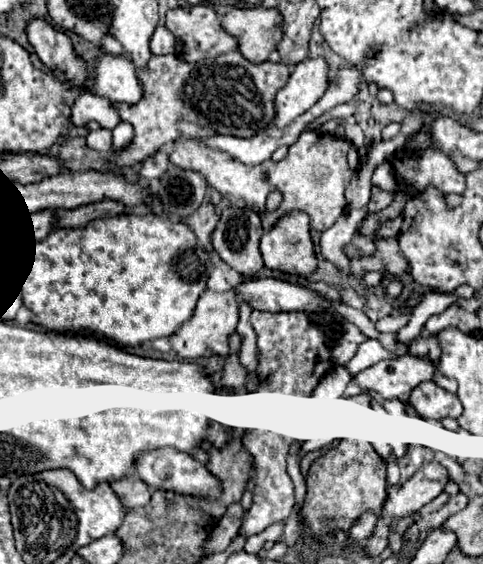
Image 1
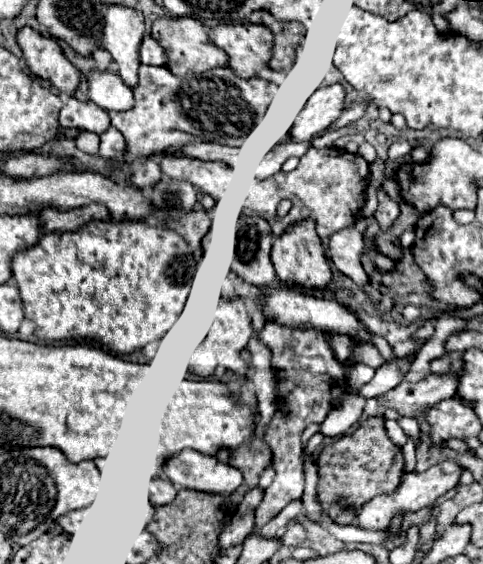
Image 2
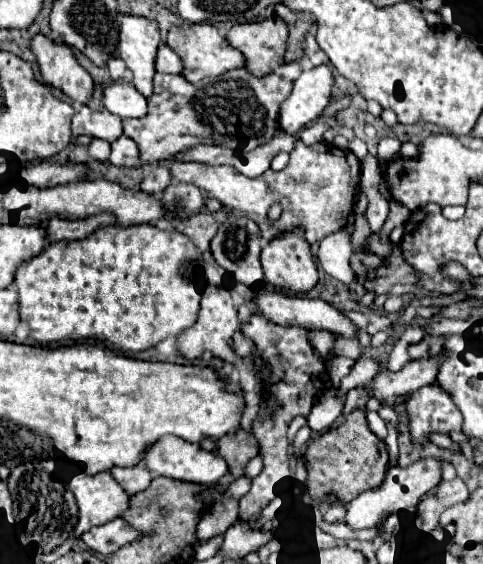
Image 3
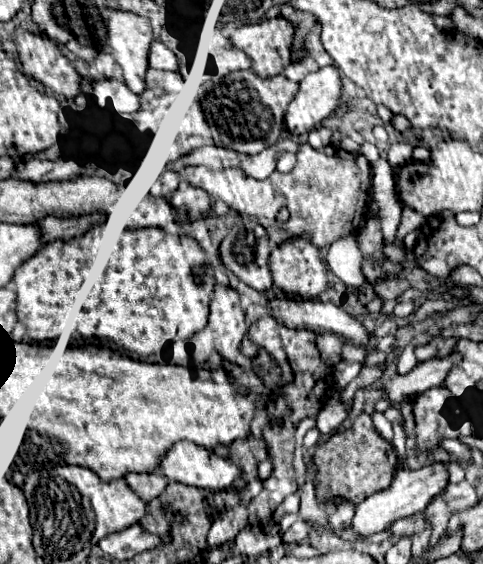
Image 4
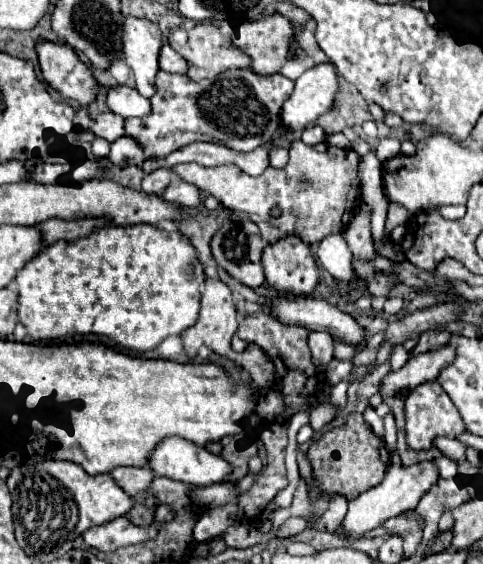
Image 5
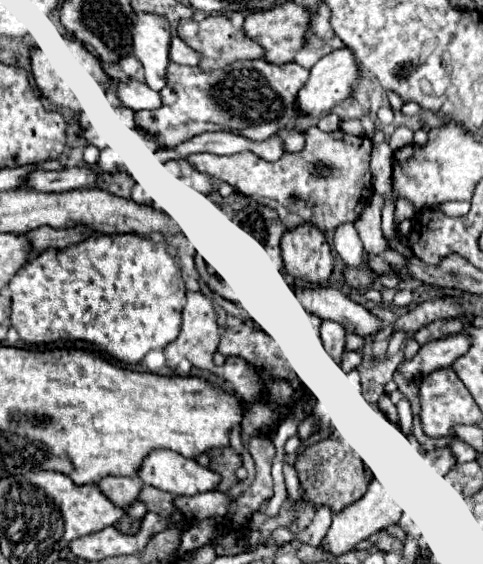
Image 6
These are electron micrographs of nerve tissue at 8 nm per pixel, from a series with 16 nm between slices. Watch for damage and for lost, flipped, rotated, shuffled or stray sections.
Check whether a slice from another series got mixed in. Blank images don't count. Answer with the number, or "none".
none

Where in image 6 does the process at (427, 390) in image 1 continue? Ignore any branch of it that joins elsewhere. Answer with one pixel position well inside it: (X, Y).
(445, 401)

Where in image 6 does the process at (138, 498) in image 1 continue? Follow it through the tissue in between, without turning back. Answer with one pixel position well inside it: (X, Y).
(121, 491)

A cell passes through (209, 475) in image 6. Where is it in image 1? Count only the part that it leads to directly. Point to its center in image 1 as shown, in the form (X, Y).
(169, 470)

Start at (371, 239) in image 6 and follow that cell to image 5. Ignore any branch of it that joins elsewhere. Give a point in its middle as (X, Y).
(359, 235)

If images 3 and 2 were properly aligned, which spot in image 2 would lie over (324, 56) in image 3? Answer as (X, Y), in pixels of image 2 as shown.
(339, 74)

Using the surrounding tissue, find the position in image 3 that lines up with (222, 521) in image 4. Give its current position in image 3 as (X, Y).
(210, 516)

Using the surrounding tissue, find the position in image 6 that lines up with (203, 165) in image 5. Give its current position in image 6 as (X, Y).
(216, 155)

